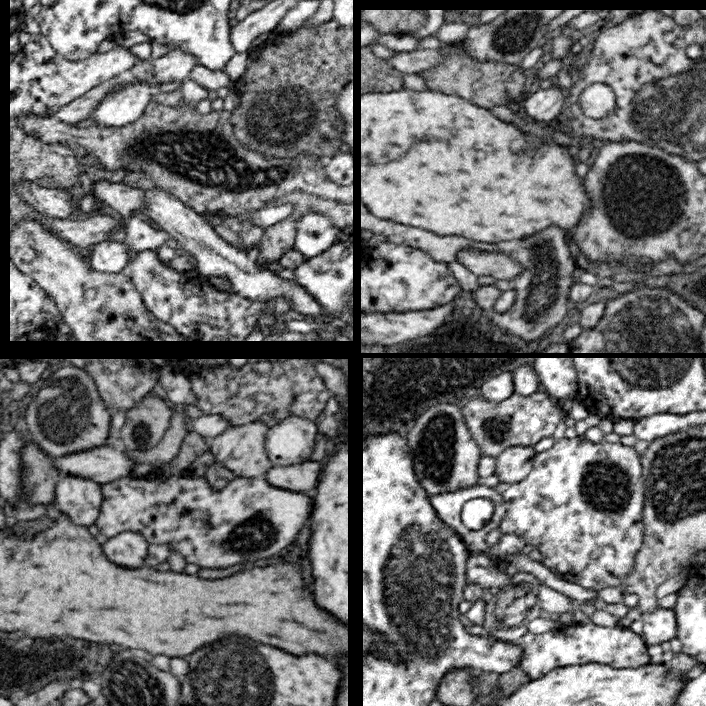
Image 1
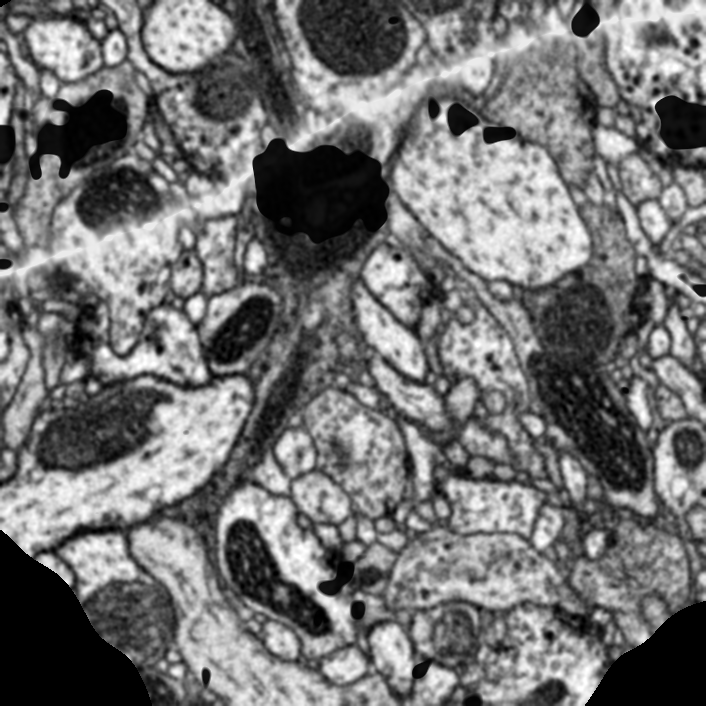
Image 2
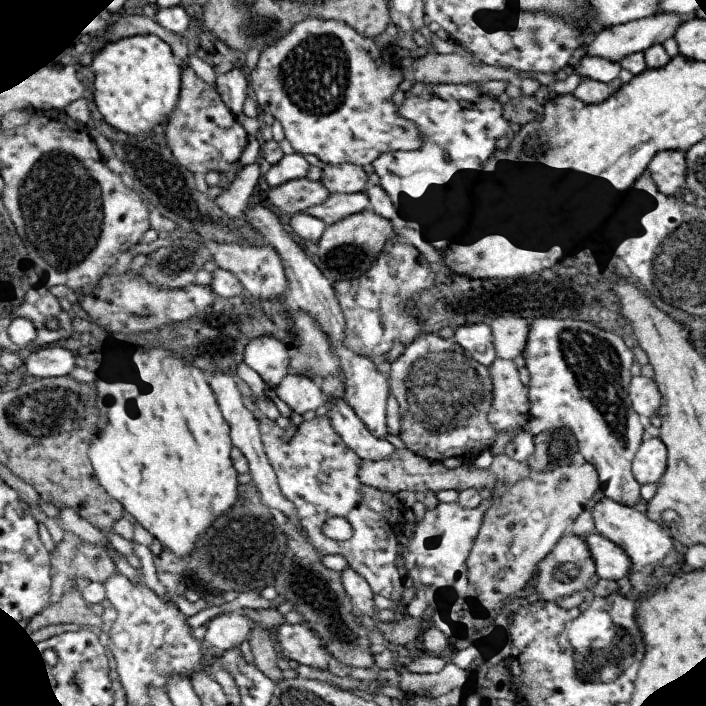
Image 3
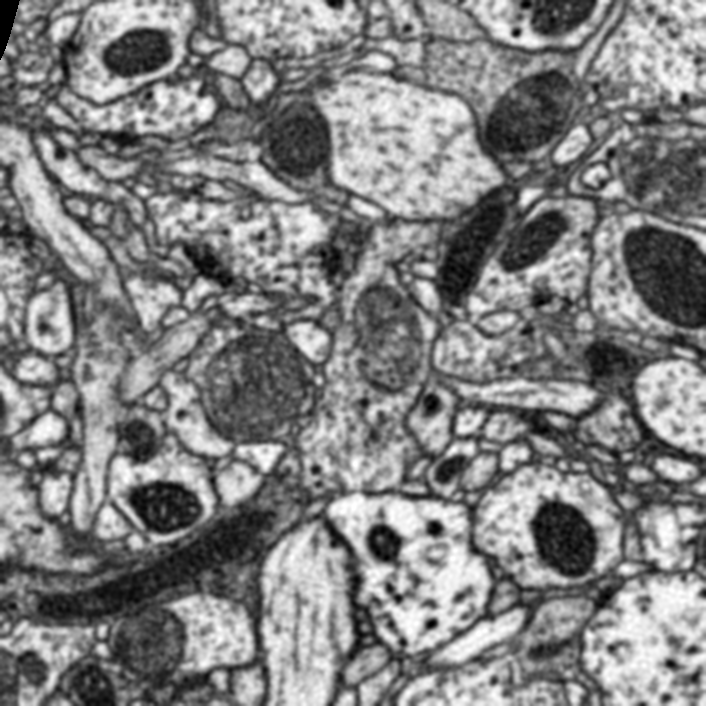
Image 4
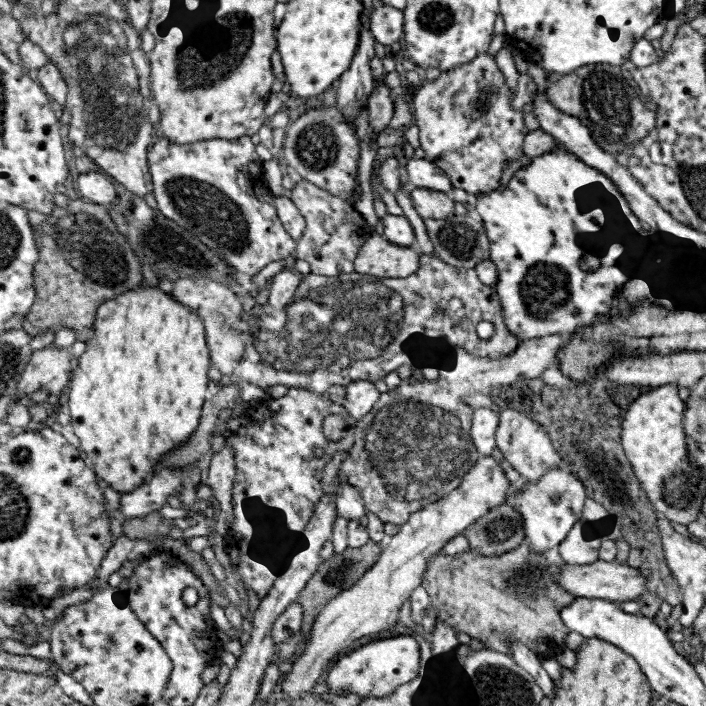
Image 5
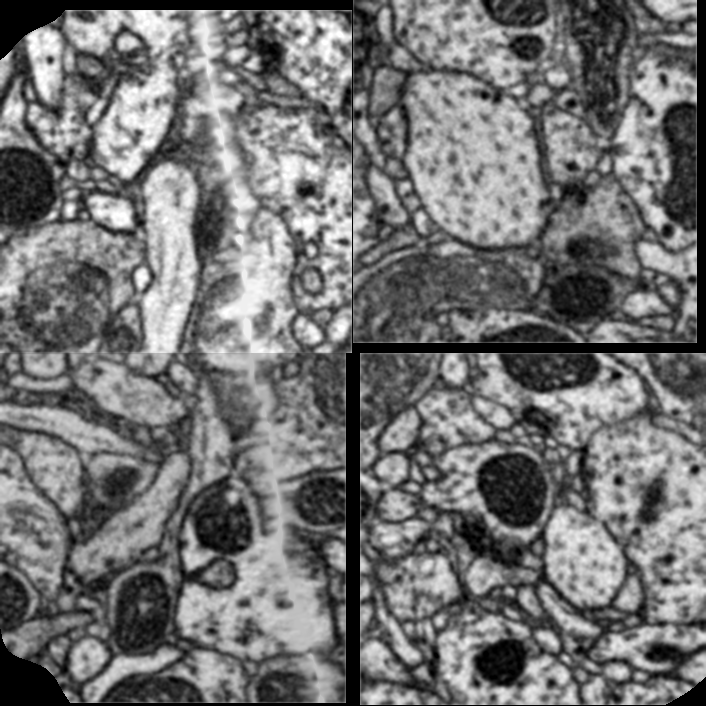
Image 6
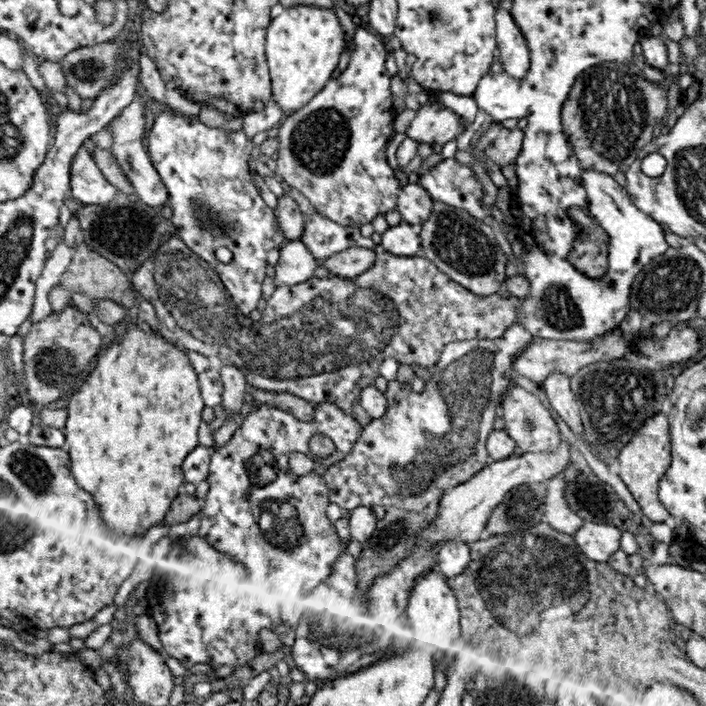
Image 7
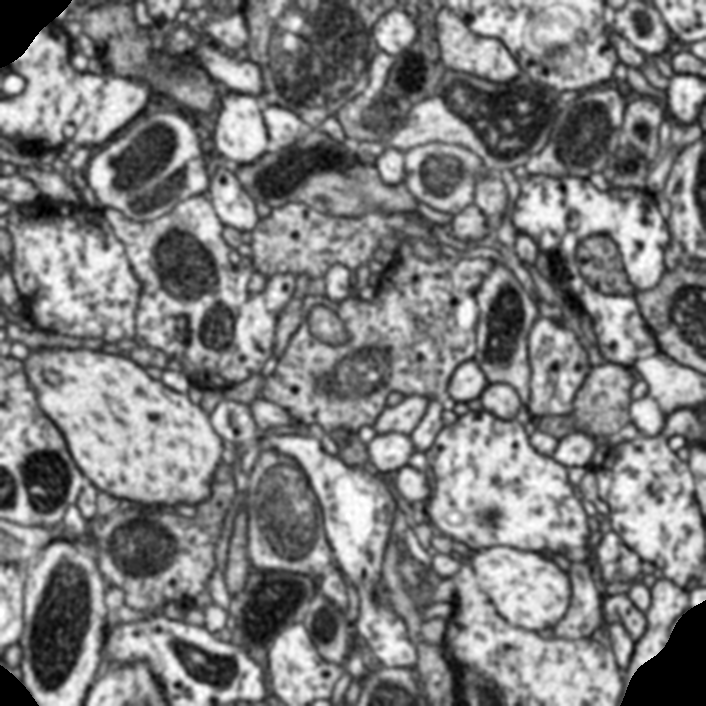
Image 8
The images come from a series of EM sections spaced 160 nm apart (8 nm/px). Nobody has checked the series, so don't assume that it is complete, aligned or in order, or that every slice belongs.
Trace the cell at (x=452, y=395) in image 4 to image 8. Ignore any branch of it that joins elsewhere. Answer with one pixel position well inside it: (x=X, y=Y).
(x=403, y=418)

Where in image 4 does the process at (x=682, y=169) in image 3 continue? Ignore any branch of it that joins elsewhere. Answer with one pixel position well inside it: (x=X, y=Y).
(x=247, y=682)

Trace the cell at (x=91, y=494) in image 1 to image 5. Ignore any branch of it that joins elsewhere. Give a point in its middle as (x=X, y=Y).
(x=670, y=675)

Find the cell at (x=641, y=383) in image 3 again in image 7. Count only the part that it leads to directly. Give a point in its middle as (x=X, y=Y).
(x=598, y=542)

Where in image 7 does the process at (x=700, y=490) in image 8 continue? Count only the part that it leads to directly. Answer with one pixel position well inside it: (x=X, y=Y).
(x=511, y=46)

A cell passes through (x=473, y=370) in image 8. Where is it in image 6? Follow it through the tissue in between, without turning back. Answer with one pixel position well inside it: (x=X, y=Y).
(x=394, y=467)

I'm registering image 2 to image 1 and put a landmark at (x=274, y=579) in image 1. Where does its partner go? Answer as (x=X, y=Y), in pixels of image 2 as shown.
(x=192, y=527)

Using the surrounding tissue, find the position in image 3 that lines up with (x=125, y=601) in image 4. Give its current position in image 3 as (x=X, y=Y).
(x=688, y=321)

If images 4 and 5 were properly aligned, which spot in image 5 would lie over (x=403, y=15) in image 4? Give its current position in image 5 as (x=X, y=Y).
(x=13, y=385)

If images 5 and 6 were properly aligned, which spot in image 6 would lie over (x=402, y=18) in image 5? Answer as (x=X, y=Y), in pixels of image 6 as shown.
(x=531, y=637)

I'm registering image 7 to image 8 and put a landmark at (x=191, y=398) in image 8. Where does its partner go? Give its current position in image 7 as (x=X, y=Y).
(x=201, y=435)

